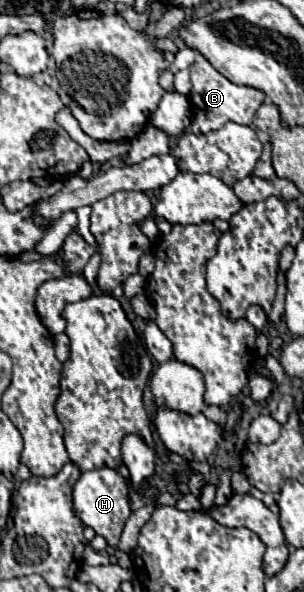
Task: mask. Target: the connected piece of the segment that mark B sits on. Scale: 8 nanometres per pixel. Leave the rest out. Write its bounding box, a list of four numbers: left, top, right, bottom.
[191,56,265,134]

